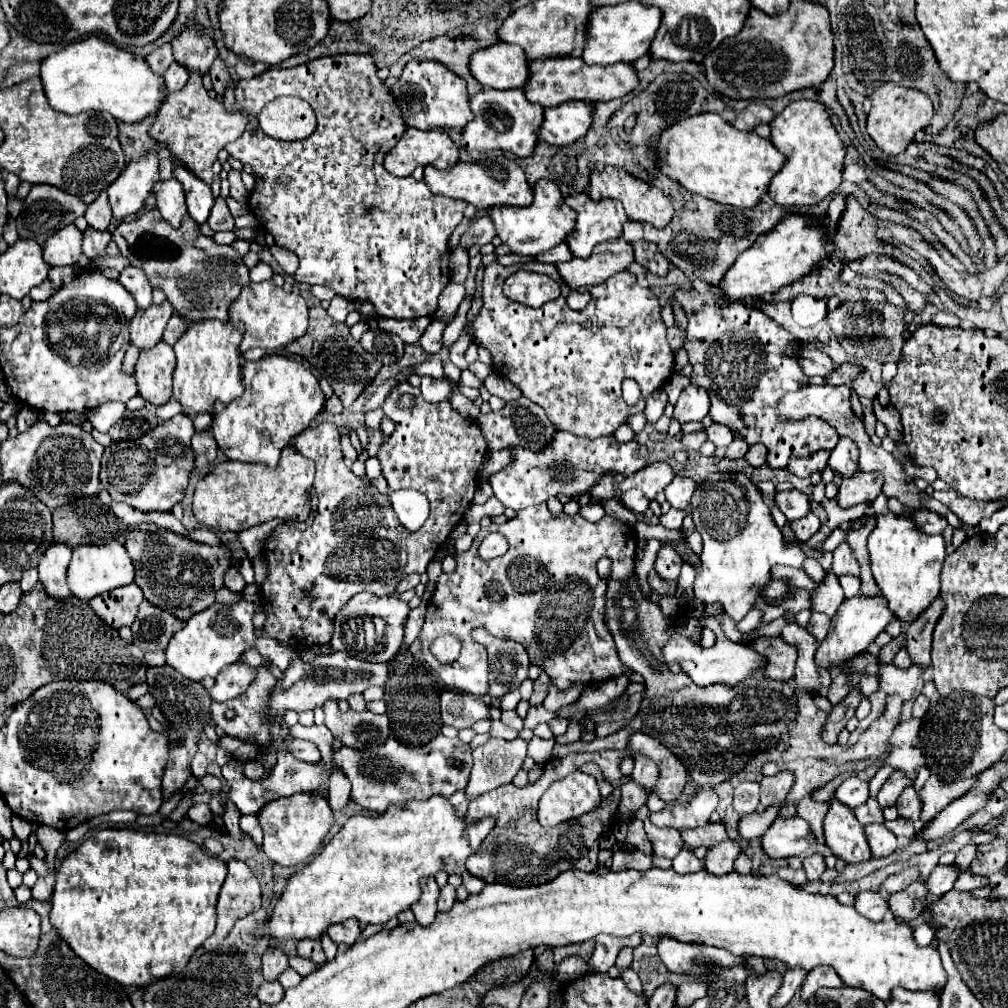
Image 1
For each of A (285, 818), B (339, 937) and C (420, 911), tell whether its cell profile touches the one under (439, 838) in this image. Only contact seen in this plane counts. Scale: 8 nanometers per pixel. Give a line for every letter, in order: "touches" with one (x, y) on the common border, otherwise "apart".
A: touches (313, 855)
B: touches (343, 921)
C: touches (421, 890)

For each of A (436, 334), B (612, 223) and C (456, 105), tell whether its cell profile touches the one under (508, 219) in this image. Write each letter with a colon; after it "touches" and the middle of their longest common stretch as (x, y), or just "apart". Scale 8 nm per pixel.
A: apart
B: touches (576, 216)
C: apart

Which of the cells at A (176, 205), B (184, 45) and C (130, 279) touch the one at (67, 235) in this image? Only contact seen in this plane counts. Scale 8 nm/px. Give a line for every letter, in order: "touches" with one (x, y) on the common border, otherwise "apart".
A: apart
B: apart
C: apart

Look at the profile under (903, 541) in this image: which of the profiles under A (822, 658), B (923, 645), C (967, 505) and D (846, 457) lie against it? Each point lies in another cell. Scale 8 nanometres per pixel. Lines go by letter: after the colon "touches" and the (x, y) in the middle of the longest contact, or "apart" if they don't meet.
A: touches (888, 605)
B: touches (922, 611)
C: apart
D: apart

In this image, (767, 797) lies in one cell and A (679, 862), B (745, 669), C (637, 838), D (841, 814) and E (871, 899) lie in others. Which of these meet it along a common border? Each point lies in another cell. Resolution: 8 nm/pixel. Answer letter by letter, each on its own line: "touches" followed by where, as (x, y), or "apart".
A: apart
B: apart
C: apart
D: apart
E: apart

